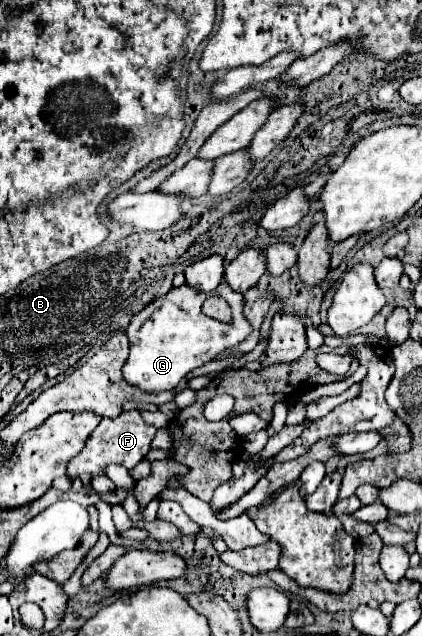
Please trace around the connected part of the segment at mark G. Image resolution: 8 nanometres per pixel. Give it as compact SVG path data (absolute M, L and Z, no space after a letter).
M220 284L214 290L214 296L224 298L232 308L232 322L228 324L214 318L206 318L202 314L200 308L208 296L212 294L198 294L192 292L192 288L180 286L168 292L166 296L162 296L158 308L150 310L152 314L150 316L146 314L146 320L142 324L138 324L140 318L134 316L134 320L126 328L130 340L130 356L124 364L124 378L132 386L144 392L174 390L188 372L204 366L206 362L214 360L218 354L234 348L252 332L250 324L242 314L242 294L232 292L228 284Z

